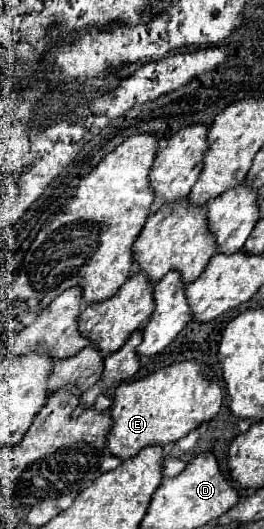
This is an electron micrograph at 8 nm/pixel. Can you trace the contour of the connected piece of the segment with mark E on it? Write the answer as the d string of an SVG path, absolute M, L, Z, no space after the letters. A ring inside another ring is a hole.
M199 360L175 362L141 380L123 382L113 392L113 406L109 410L113 428L107 436L107 448L127 460L149 444L165 446L177 442L199 424L215 418L221 400L219 380L205 376Z

